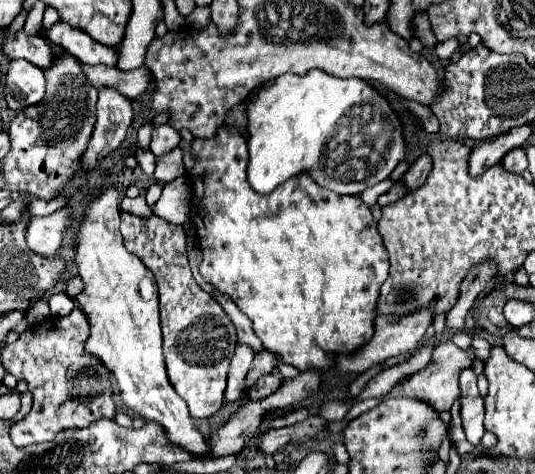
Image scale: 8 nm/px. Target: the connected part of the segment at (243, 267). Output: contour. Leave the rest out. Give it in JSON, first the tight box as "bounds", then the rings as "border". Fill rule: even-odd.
{"bounds":[188,124,388,370],"border":[[[222,124],[214,138],[194,138],[194,142],[190,146],[190,156],[194,158],[194,166],[188,170],[188,178],[192,182],[192,226],[198,234],[198,244],[200,244],[200,252],[202,252],[202,262],[200,262],[198,270],[206,282],[216,286],[226,296],[230,296],[236,302],[236,306],[252,320],[254,332],[262,340],[264,348],[268,348],[270,352],[278,352],[280,360],[284,364],[292,364],[298,370],[306,370],[306,368],[328,370],[334,362],[332,354],[336,354],[336,352],[348,354],[348,352],[354,352],[360,346],[364,346],[364,342],[368,342],[370,336],[374,334],[372,322],[376,318],[378,290],[388,276],[388,252],[382,244],[382,236],[378,234],[378,226],[376,226],[370,206],[366,206],[360,196],[336,194],[336,192],[330,192],[330,190],[318,186],[306,172],[286,180],[270,194],[256,194],[246,178],[248,138],[236,126],[230,128],[230,126]]]}

